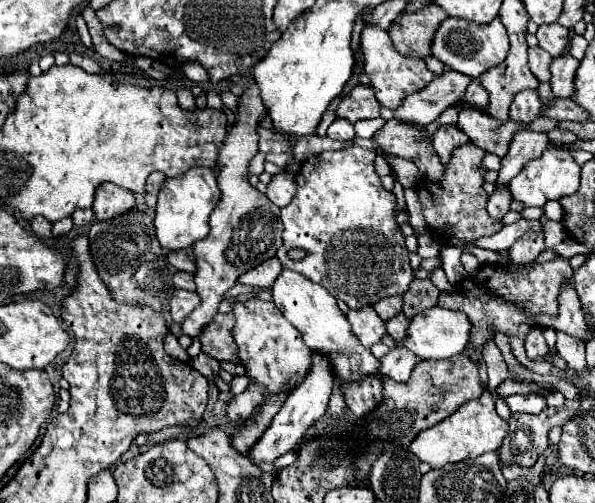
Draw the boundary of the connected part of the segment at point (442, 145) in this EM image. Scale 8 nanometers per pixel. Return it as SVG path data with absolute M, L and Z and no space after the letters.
M455 124L439 126L437 132L433 134L433 148L437 150L437 154L439 154L439 158L441 158L443 164L451 158L453 148L457 148L461 144L467 144L467 142L469 142L469 138Z

